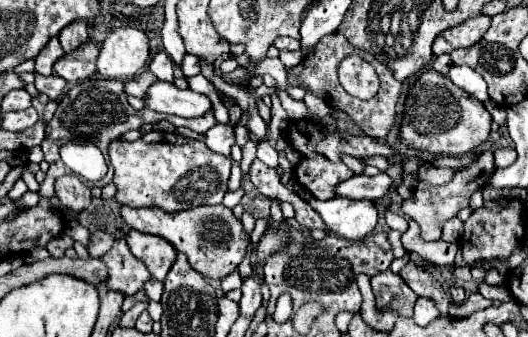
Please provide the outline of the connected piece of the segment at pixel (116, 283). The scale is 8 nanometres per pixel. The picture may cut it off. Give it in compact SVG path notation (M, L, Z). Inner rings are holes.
M116 239L112 249L100 259L108 267L106 285L110 285L110 289L122 291L124 295L134 295L150 279L150 271L146 269L144 261L130 253L126 239Z

